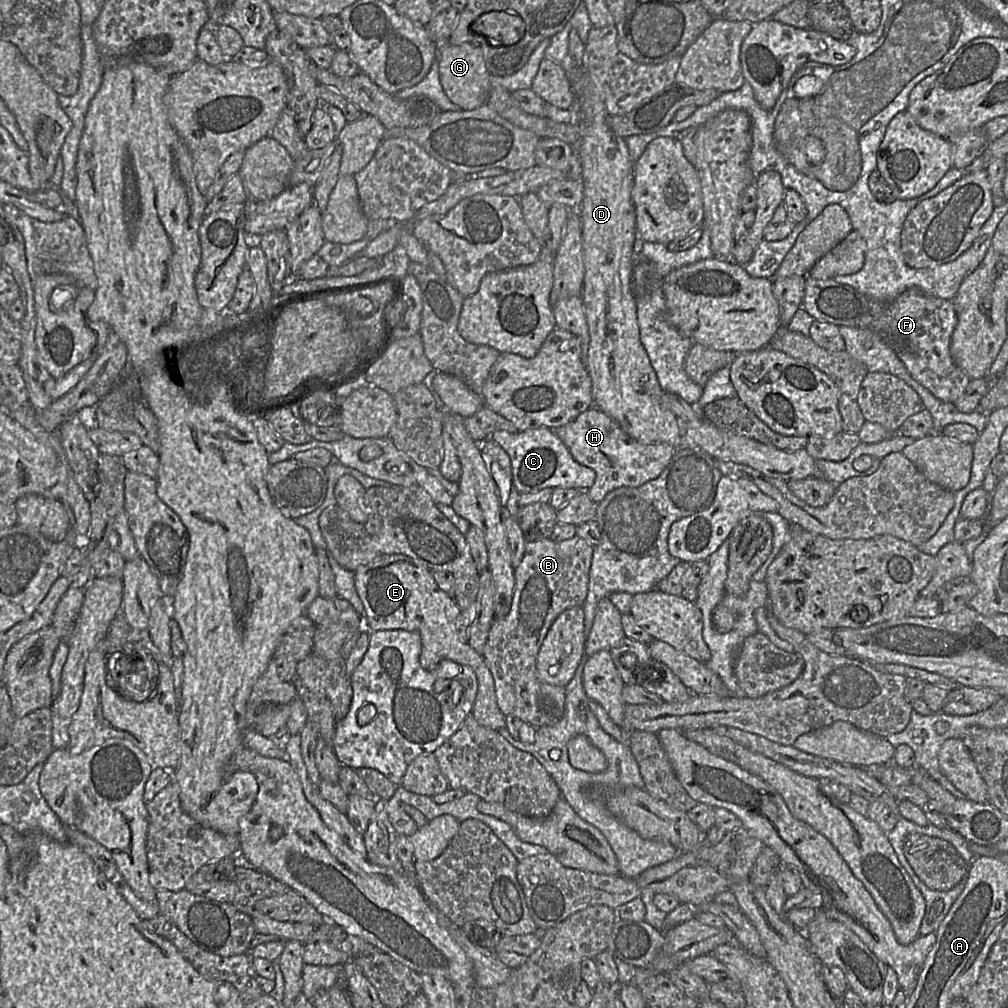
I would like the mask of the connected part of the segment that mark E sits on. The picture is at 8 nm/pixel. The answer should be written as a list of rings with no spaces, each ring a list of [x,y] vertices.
[[[391,554],[379,556],[356,570],[354,579],[356,591],[363,604],[363,625],[367,631],[417,631],[422,645],[419,662],[425,670],[433,670],[444,659],[470,667],[478,682],[471,715],[480,725],[493,730],[498,731],[505,727],[506,715],[497,704],[493,675],[484,657],[468,642],[460,639],[456,628],[460,609],[454,598],[439,588],[432,571],[403,554]]]

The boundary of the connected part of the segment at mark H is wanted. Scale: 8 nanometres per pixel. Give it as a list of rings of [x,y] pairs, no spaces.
[[[597,406],[588,408],[567,424],[553,430],[579,464],[595,471],[594,483],[587,489],[587,493],[596,503],[613,489],[639,487],[656,479],[668,466],[676,451],[669,443],[645,443],[631,438]]]

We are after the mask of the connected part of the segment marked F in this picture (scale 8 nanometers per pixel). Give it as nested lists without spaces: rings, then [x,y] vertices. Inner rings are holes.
[[[806,277],[802,308],[815,320],[821,322],[876,332],[903,362],[910,376],[943,402],[954,404],[963,395],[971,380],[954,362],[950,354],[951,338],[957,325],[957,313],[951,300],[927,295],[919,287],[910,287],[892,301],[879,301],[848,284],[838,283],[833,278],[816,280]]]

